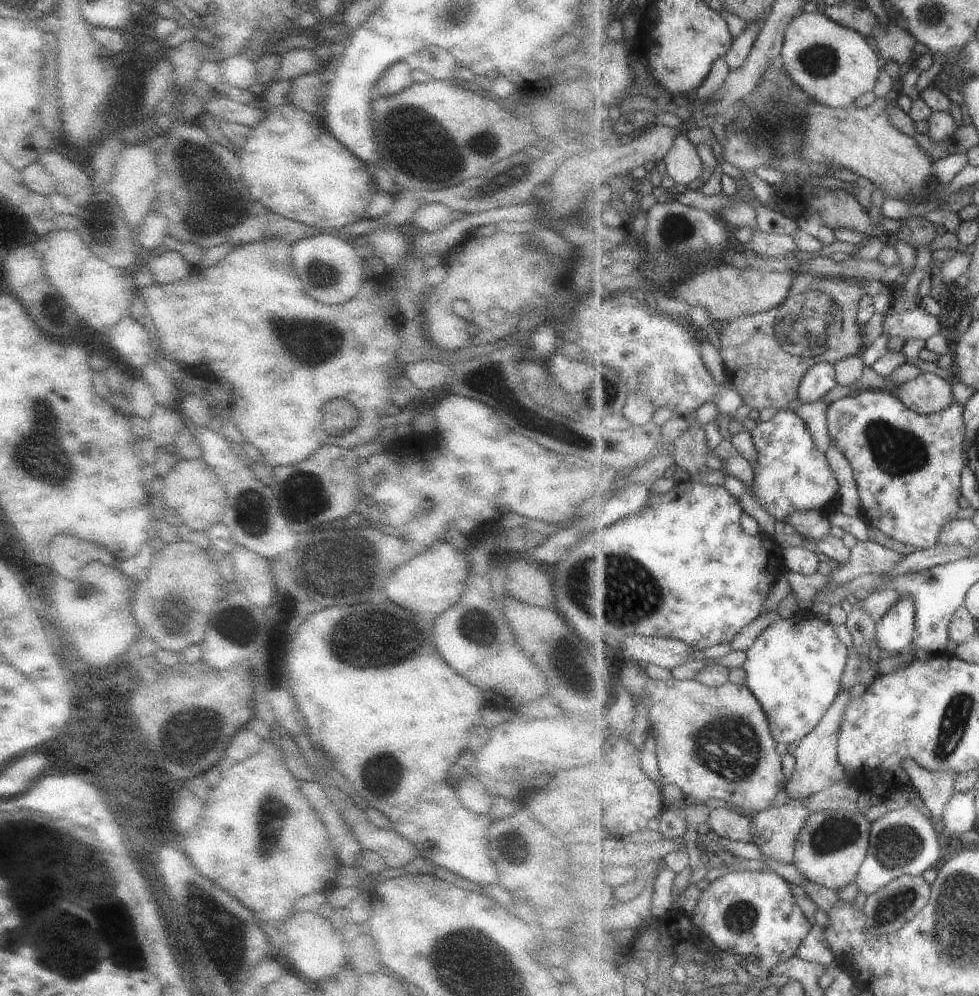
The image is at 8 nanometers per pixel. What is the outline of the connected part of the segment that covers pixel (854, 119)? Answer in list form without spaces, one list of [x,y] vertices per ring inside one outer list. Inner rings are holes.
[[[878,97],[865,109],[831,107],[816,102],[810,110],[810,130],[806,136],[806,158],[836,164],[868,178],[882,189],[884,198],[933,202],[931,194],[939,184],[936,161],[915,136],[891,124],[887,108],[890,97]]]

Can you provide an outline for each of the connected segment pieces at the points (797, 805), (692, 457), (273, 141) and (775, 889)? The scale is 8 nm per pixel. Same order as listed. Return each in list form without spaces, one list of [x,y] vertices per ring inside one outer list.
[[[800,799],[789,800],[781,806],[770,807],[768,810],[759,812],[754,818],[750,818],[753,842],[756,843],[765,857],[776,859],[779,863],[795,864],[797,842],[810,818],[811,810]]]
[[[691,426],[682,436],[675,441],[673,448],[672,460],[674,464],[678,464],[685,469],[692,478],[694,478],[701,470],[706,470],[706,458],[708,454],[708,434],[704,426]]]
[[[289,103],[284,106],[274,106],[271,110],[266,110],[266,112],[264,118],[262,118],[255,127],[252,127],[251,133],[247,138],[247,143],[240,153],[242,176],[244,177],[245,183],[248,185],[252,196],[272,212],[278,213],[287,219],[292,219],[293,221],[298,221],[299,223],[304,223],[305,225],[320,230],[333,231],[336,230],[336,228],[346,226],[346,224],[354,224],[354,222],[364,219],[366,209],[378,190],[377,184],[372,182],[372,178],[370,178],[368,172],[364,170],[364,162],[362,162],[351,150],[348,150],[348,147],[344,146],[344,143],[341,143],[333,134],[330,134],[330,132],[324,128],[324,123],[321,124],[318,122],[303,108]]]
[[[744,870],[712,882],[697,902],[691,920],[720,950],[758,959],[758,967],[749,969],[758,980],[768,978],[780,962],[799,956],[800,947],[815,927],[783,875]]]

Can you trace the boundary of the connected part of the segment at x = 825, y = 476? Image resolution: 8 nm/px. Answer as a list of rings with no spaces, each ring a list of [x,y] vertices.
[[[782,410],[773,419],[759,422],[757,427],[751,431],[757,449],[759,450],[759,462],[755,467],[754,474],[757,476],[752,487],[744,485],[759,500],[776,520],[787,522],[787,518],[797,510],[820,509],[828,516],[837,512],[837,503],[840,497],[840,484],[836,480],[836,474],[826,458],[826,453],[822,452],[814,440],[813,432],[808,426],[807,420],[802,416],[796,416],[793,411]]]

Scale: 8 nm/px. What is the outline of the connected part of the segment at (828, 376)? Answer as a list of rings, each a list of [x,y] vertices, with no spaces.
[[[824,361],[812,368],[804,377],[799,388],[799,399],[803,403],[818,402],[835,386],[838,386],[836,365]]]

